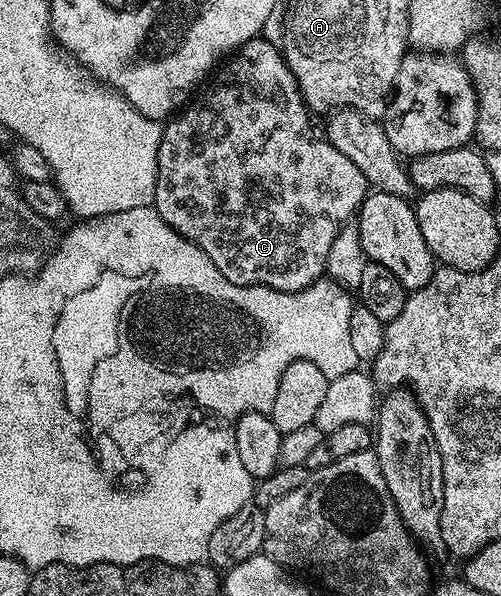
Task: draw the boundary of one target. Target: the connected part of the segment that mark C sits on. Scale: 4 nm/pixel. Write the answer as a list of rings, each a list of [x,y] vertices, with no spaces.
[[[272,41],[260,42],[243,43],[240,50],[215,72],[211,82],[183,110],[171,116],[163,124],[162,145],[158,145],[158,173],[156,174],[154,206],[156,212],[168,225],[179,235],[186,237],[194,245],[198,245],[202,253],[206,253],[206,257],[210,257],[210,261],[218,265],[218,273],[222,273],[226,281],[243,287],[273,287],[279,291],[305,291],[310,284],[315,283],[325,274],[330,245],[334,245],[334,237],[338,237],[341,227],[351,220],[348,218],[351,215],[353,218],[359,212],[360,206],[364,204],[364,198],[370,194],[370,188],[362,169],[347,162],[344,155],[338,153],[338,149],[334,149],[334,145],[329,143],[327,138],[311,139],[308,135],[300,135],[300,127],[306,126],[310,118],[310,112],[305,107],[303,99],[300,98],[300,86],[296,83],[296,78],[292,76],[292,71],[285,63],[277,44]]]

